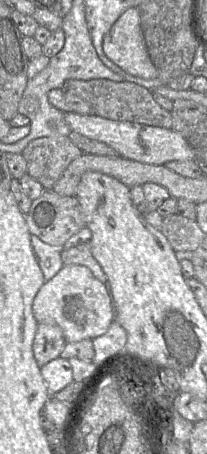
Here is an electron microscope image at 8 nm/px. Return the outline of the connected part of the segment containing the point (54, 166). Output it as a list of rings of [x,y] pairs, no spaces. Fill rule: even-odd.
[[[68,136],[34,139],[22,152],[27,162],[27,174],[45,190],[52,190],[69,164],[82,154]]]

